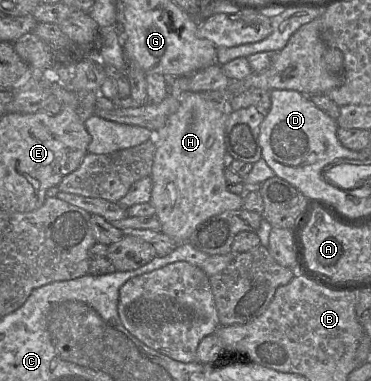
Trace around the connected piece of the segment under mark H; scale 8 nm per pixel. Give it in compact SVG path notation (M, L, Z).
M183 91L177 99L180 102L178 110L168 118L164 126L152 131L155 135L155 155L150 175L152 192L149 203L155 208L161 232L180 245L187 242L194 230L209 218L225 211L241 209L243 198L228 191L224 176L228 161L224 143L227 104L217 103L203 93L191 91Z

